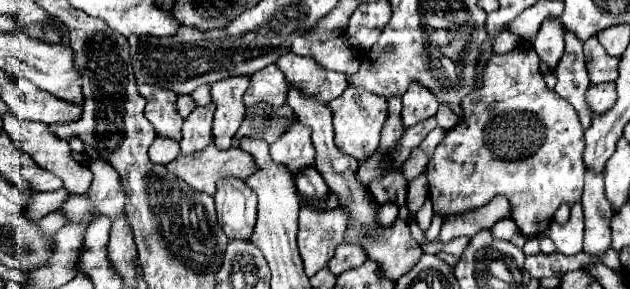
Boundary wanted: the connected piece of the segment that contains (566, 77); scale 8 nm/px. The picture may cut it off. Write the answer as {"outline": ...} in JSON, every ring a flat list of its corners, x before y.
{"outline":[[566,30,564,40,566,40,566,50,556,66,558,84,554,90,560,98,568,100,574,106,574,110,578,112,580,124,588,128,588,124,592,122,592,112,588,112,588,104,584,100,584,94,590,86,588,70,584,64,584,50,582,50,584,42,576,38,576,34,570,30]]}

